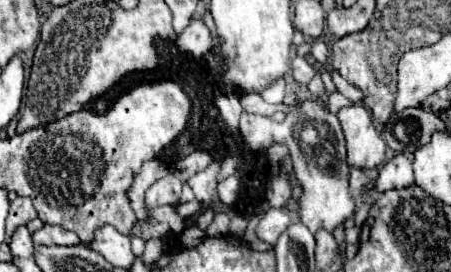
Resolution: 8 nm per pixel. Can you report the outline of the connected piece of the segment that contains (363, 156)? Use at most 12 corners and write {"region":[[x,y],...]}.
{"region":[[365,105],[337,111],[347,141],[347,163],[375,169],[385,141]]}

